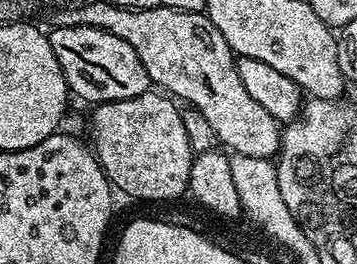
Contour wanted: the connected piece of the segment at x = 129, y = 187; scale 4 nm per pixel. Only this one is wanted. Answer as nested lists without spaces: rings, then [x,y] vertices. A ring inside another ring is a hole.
[[[151,88],[128,100],[97,103],[91,110],[94,111],[90,114],[89,141],[115,191],[123,190],[130,198],[143,198],[144,201],[154,204],[173,203],[181,199],[178,198],[181,194],[187,193],[195,152],[190,147],[188,133],[185,132],[183,111],[173,97]]]

